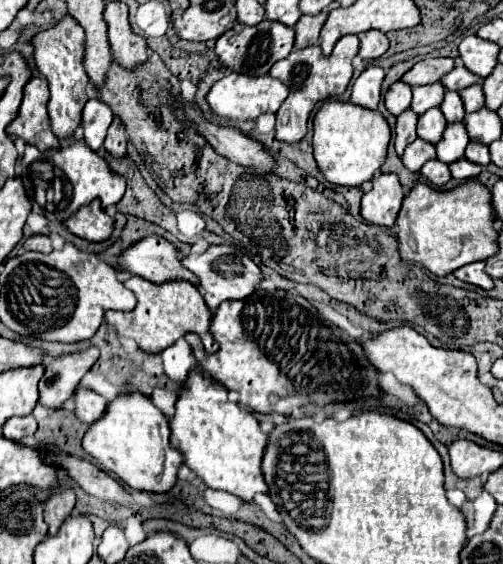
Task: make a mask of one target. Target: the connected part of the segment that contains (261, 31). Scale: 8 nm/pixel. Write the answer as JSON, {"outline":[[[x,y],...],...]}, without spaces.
{"outline":[[[262,20],[256,26],[246,26],[246,24],[236,24],[234,28],[230,28],[226,34],[222,34],[216,40],[216,54],[220,58],[220,62],[232,70],[232,72],[240,72],[240,74],[250,74],[250,76],[262,76],[268,74],[272,64],[276,64],[278,60],[282,60],[284,56],[288,56],[294,48],[294,28],[284,26],[280,22],[272,22],[272,20]]]}

